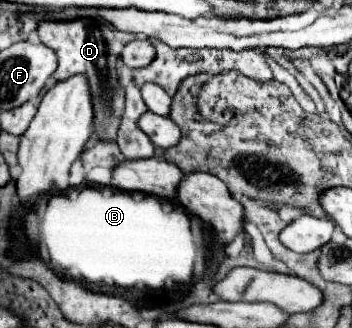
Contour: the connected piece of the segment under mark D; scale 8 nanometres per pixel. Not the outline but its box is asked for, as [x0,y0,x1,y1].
[38,18,124,140]

